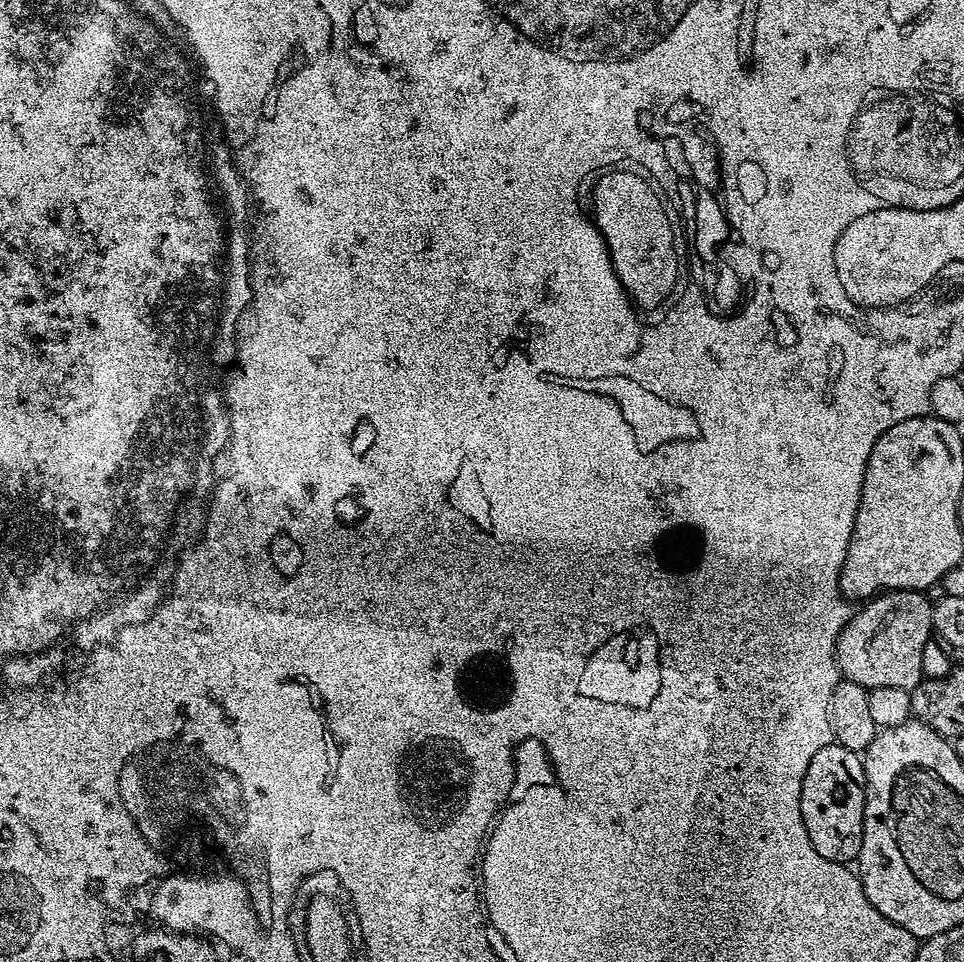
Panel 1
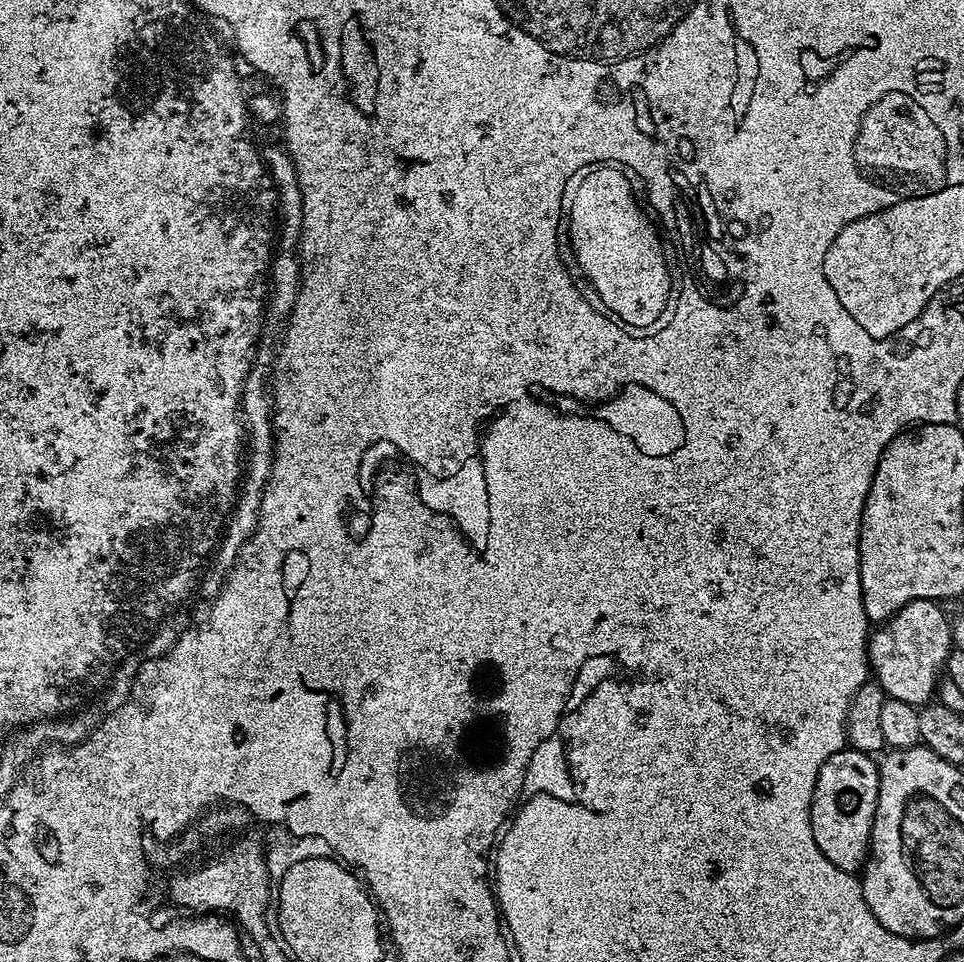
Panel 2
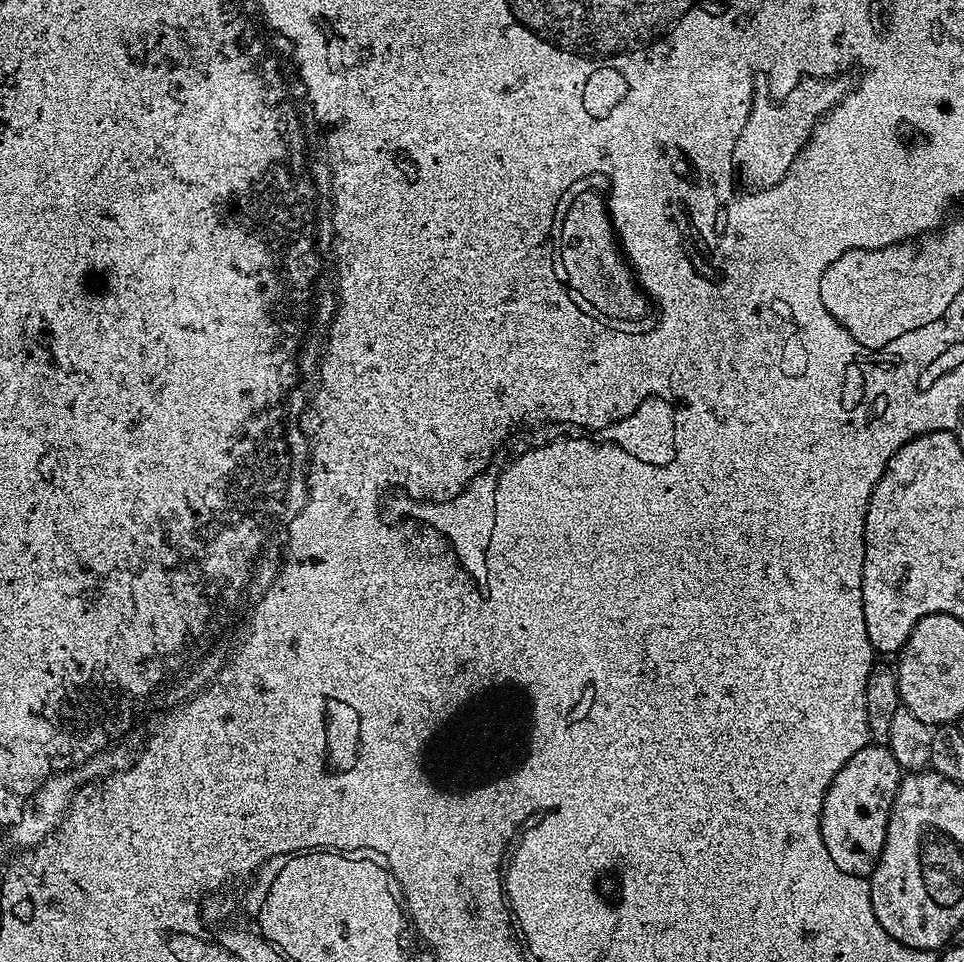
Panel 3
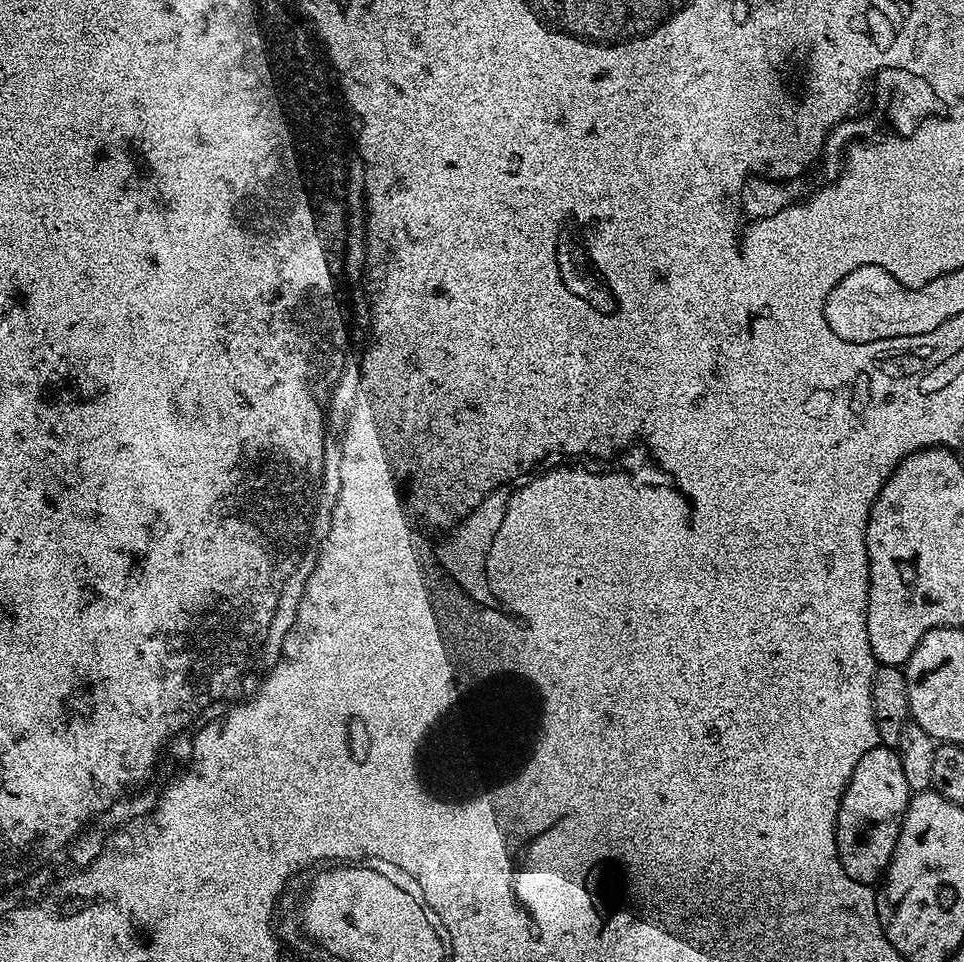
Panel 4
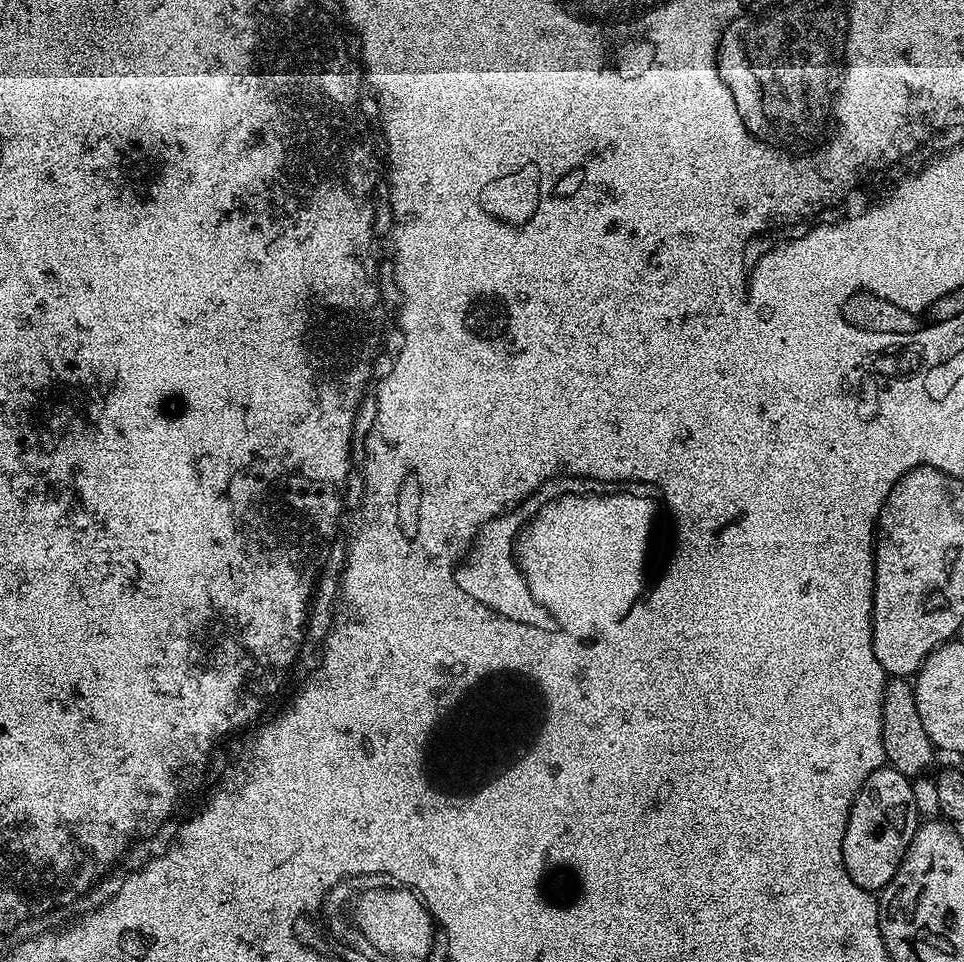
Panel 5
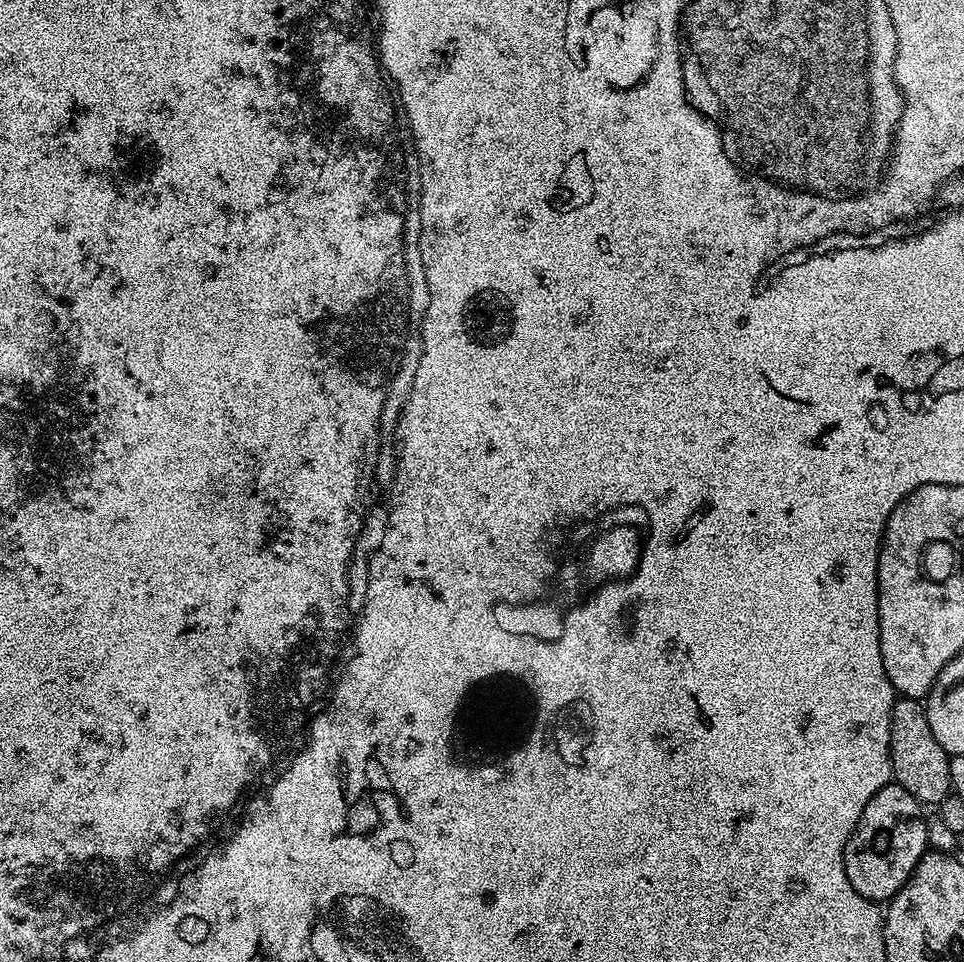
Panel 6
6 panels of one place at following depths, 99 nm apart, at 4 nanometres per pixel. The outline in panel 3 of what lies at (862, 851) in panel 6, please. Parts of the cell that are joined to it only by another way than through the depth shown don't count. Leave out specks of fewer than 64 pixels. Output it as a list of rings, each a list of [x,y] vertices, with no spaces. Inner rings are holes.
[[[886,746],[858,750],[858,754],[834,774],[834,782],[830,782],[822,806],[820,829],[822,842],[826,842],[826,850],[838,870],[851,876],[871,877],[886,842],[886,826],[901,779],[902,770]]]

